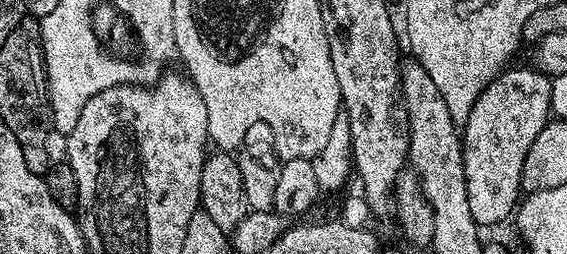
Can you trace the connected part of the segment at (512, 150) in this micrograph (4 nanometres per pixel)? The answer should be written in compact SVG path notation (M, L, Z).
M507 67L472 103L468 119L461 126L462 162L468 187L468 211L480 227L511 220L520 204L524 159L532 139L550 119L551 78L541 69Z

